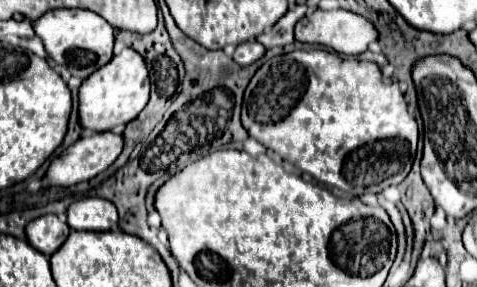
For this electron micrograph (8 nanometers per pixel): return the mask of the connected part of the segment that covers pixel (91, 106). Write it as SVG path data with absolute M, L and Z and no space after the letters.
M123 48L109 64L93 72L79 88L79 124L93 132L109 132L139 116L149 100L149 70L145 60L131 48Z

